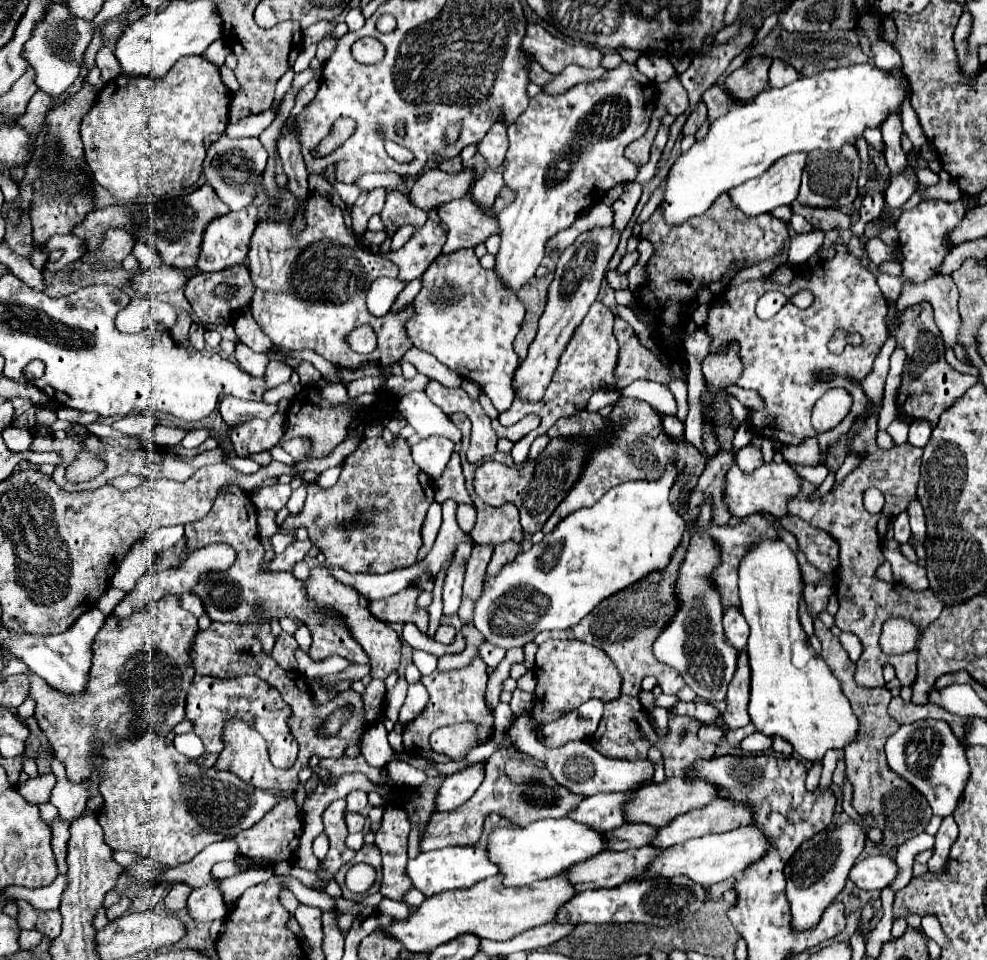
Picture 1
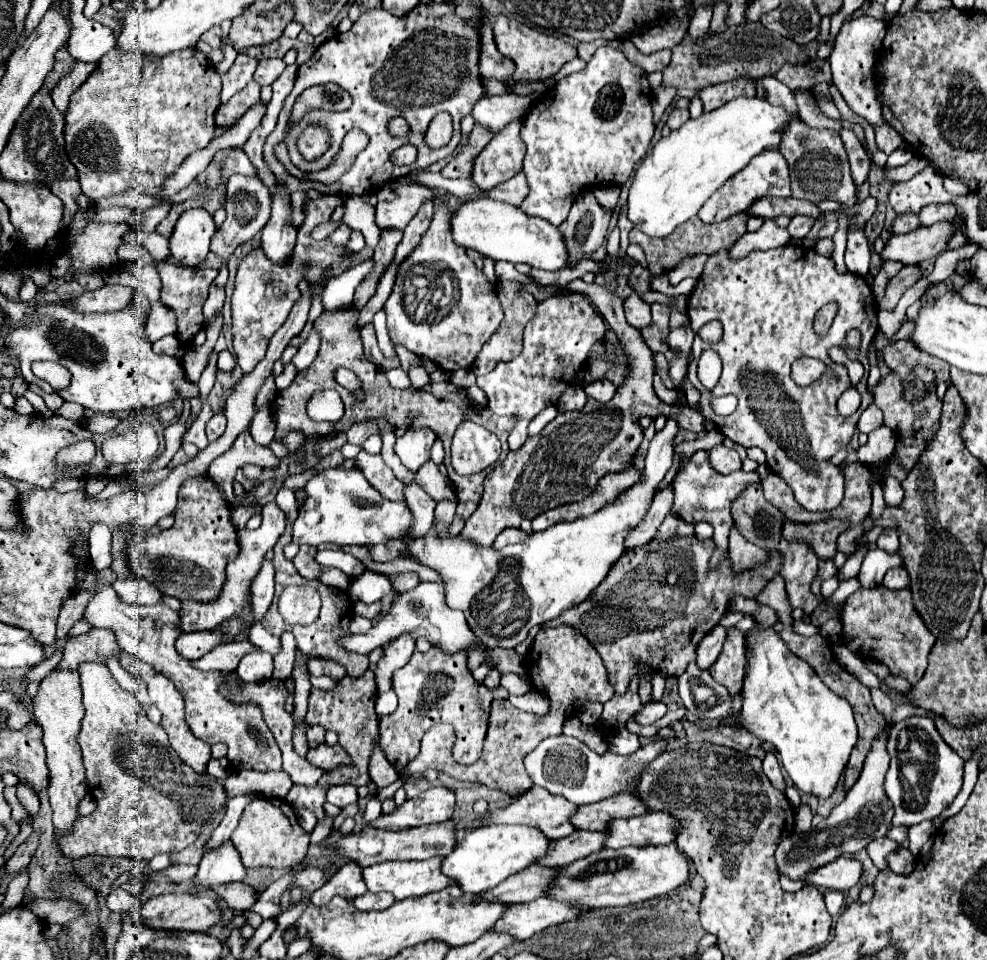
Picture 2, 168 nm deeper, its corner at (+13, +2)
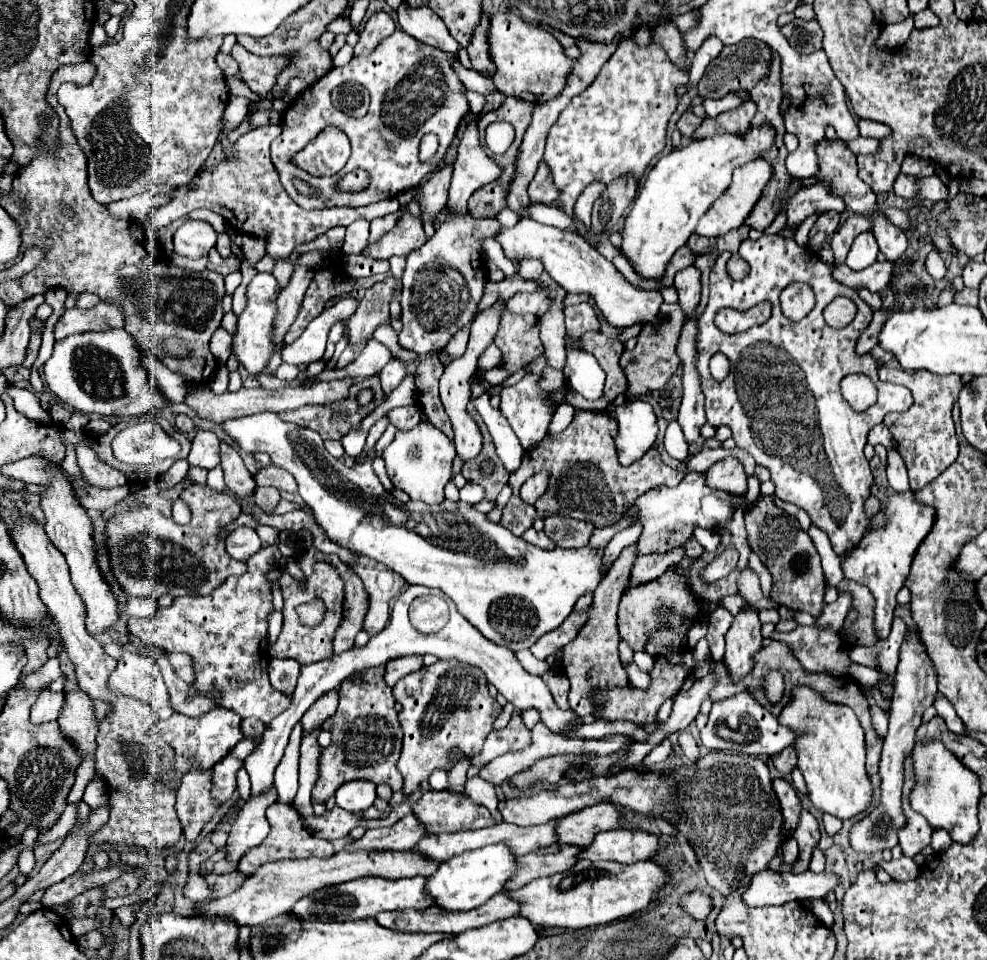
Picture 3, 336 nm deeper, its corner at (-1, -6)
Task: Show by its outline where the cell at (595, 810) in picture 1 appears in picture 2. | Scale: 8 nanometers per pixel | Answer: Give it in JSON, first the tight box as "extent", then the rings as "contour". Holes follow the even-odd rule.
{"extent":[480,786,578,840],"contour":[[[534,786],[526,794],[516,798],[508,808],[490,812],[484,820],[480,820],[480,824],[528,824],[528,826],[538,826],[550,840],[558,840],[558,838],[566,838],[566,836],[576,832],[576,826],[570,822],[570,816],[572,816],[572,812],[576,812],[576,808],[578,806],[564,800],[564,796],[554,796],[540,786]]]}

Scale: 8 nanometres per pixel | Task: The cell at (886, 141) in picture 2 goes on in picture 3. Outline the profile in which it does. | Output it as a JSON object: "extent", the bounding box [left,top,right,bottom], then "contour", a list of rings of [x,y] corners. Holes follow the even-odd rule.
{"extent":[858,120,890,138],"contour":[[[858,120],[858,130],[860,130],[860,136],[864,136],[864,138],[882,138],[882,136],[886,136],[890,130],[884,126],[884,124],[880,124],[880,122],[866,122],[866,120]]]}

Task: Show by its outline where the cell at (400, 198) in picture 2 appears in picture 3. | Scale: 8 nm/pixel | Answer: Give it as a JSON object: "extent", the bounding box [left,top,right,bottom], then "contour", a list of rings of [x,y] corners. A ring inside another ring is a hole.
{"extent":[364,208,428,260],"contour":[[[402,208],[402,220],[394,226],[394,230],[384,234],[376,244],[370,244],[364,254],[374,260],[388,260],[390,256],[408,256],[426,240],[428,236],[424,234],[422,222]]]}

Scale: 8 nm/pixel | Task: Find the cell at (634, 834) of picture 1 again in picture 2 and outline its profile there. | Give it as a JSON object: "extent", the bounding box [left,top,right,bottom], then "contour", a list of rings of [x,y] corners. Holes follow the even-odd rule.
{"extent":[538,832,608,866],"contour":[[[574,832],[568,838],[560,838],[552,844],[552,850],[548,856],[538,860],[542,866],[566,866],[572,860],[578,860],[580,856],[590,856],[592,852],[600,852],[604,848],[604,840],[608,838],[606,832]]]}

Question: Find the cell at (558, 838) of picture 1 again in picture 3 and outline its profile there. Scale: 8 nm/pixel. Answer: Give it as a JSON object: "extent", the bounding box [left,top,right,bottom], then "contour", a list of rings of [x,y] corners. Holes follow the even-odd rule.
{"extent":[424,844,516,912],"contour":[[[492,844],[440,862],[438,870],[432,876],[428,876],[424,892],[430,896],[432,904],[442,910],[448,912],[472,910],[484,904],[494,894],[498,894],[504,888],[504,882],[514,872],[516,872],[516,858],[510,854],[510,848],[506,844]]]}

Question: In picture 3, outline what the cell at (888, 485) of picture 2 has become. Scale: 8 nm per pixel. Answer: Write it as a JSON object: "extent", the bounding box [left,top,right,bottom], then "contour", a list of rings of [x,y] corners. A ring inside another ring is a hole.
{"extent":[886,450,910,492],"contour":[[[888,450],[888,462],[886,462],[886,474],[888,474],[888,484],[896,492],[906,492],[910,490],[908,486],[908,476],[906,476],[906,466],[902,464],[902,456],[898,456],[898,450]]]}

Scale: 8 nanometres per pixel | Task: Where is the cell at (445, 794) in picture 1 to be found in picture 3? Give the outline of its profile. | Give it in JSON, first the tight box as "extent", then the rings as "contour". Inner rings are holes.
{"extent":[346,814,426,852],"contour":[[[414,814],[404,816],[398,820],[394,826],[388,828],[374,828],[366,830],[366,834],[352,842],[346,844],[346,852],[356,852],[356,850],[410,850],[422,836],[426,836],[426,828],[416,820]]]}

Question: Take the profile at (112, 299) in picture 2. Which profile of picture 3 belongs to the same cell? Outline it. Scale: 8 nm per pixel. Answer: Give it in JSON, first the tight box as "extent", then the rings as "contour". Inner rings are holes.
{"extent":[54,302,124,340],"contour":[[[100,302],[90,310],[80,308],[66,310],[54,326],[54,340],[64,340],[66,336],[82,332],[104,332],[122,326],[124,326],[124,314],[120,312],[120,308],[114,304]]]}

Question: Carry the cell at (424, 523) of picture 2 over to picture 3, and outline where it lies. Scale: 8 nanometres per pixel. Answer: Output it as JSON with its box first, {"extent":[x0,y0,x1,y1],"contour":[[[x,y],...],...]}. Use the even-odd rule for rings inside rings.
{"extent":[382,422,456,504],"contour":[[[420,422],[412,430],[398,430],[392,444],[384,448],[382,458],[386,464],[386,474],[392,480],[394,488],[408,492],[412,500],[422,500],[428,504],[440,504],[444,500],[444,488],[452,478],[452,462],[456,450],[454,444],[428,422]]]}

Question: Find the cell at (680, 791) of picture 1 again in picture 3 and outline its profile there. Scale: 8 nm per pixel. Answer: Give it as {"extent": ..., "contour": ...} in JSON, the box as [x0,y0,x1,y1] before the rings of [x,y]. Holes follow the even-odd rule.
{"extent":[556,802,620,848],"contour":[[[600,802],[572,812],[556,822],[558,844],[586,848],[600,830],[620,828],[620,812],[610,802]]]}

